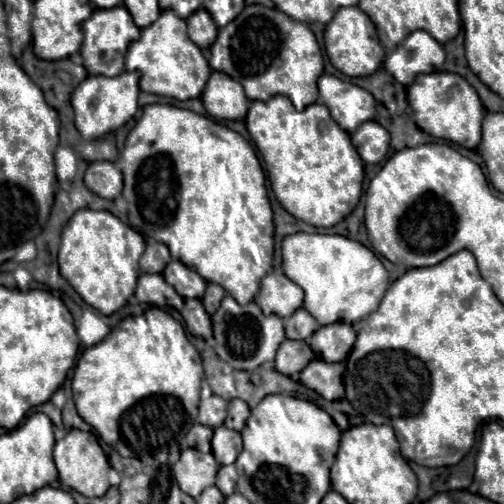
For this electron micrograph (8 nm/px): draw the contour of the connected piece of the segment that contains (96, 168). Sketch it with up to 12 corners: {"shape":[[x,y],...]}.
{"shape":[[108,161],[90,163],[84,183],[104,199],[122,191],[122,173]]}

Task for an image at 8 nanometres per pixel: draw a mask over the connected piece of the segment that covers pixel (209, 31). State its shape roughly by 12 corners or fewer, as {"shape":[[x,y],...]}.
{"shape":[[206,9],[188,17],[188,37],[200,49],[216,41],[218,27]]}

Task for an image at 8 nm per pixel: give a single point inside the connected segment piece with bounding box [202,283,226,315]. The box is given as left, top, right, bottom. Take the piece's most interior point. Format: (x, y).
(214, 293)

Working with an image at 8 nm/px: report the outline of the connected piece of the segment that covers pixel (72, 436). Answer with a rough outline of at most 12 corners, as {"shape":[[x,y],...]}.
{"shape":[[80,429],[56,441],[60,483],[84,497],[110,489],[98,439]]}

